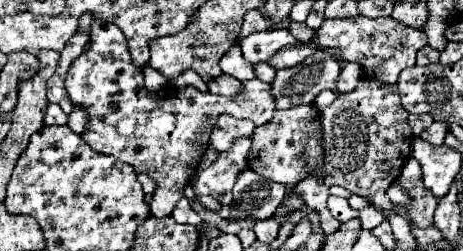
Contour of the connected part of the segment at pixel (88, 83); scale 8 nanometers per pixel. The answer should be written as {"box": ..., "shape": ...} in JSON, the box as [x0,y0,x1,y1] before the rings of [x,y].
{"box":[65,21,275,217],"shape":[[[93,21],[91,23],[91,47],[83,51],[71,65],[69,75],[65,79],[65,87],[69,93],[69,99],[75,105],[81,105],[89,113],[89,127],[83,131],[85,143],[93,147],[99,153],[113,155],[115,159],[129,163],[135,167],[137,173],[149,175],[155,183],[157,189],[153,193],[151,201],[151,213],[155,217],[169,217],[173,207],[183,199],[183,189],[191,183],[191,179],[197,173],[197,165],[201,155],[209,147],[209,135],[213,131],[213,125],[217,123],[217,117],[223,113],[229,113],[237,119],[249,119],[255,125],[263,125],[275,115],[275,99],[271,97],[271,85],[263,83],[259,79],[251,79],[245,85],[245,95],[239,95],[237,99],[225,99],[221,95],[211,95],[211,93],[201,93],[195,87],[185,87],[185,89],[168,88],[165,91],[165,98],[162,99],[162,89],[157,93],[147,93],[143,85],[143,73],[139,67],[133,65],[129,59],[129,49],[125,43],[125,35],[121,35],[121,29],[113,23],[105,21]]]}

